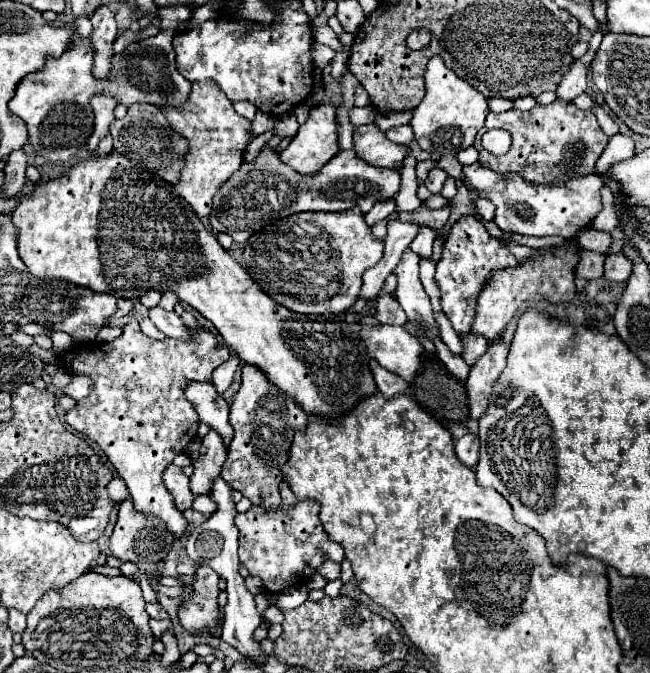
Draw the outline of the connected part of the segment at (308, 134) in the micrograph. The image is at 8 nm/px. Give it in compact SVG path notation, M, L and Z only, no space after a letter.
M330 103L314 107L290 145L280 151L280 161L300 175L316 175L338 153L334 115L336 107Z

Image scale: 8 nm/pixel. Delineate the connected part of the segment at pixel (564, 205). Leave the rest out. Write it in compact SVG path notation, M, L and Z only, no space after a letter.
M474 163L464 167L464 185L474 189L480 197L490 199L496 205L496 225L504 231L518 235L558 235L558 237L574 237L578 231L590 225L590 221L602 211L600 187L604 185L604 177L586 175L568 179L564 185L534 185L518 175L496 175L494 171Z

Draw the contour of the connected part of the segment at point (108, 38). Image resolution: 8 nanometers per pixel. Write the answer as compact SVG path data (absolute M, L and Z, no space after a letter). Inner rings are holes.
M100 7L94 11L90 17L92 21L92 47L96 49L96 59L94 59L94 75L96 79L106 79L110 71L110 57L114 55L112 43L118 35L118 25L114 19L114 13L108 7Z

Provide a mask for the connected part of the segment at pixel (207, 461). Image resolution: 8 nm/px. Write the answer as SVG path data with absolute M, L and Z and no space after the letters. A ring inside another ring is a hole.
M210 429L202 439L200 457L194 461L194 473L190 477L190 489L194 495L210 491L212 479L220 475L220 467L226 461L226 449L228 447L224 445L224 439Z

